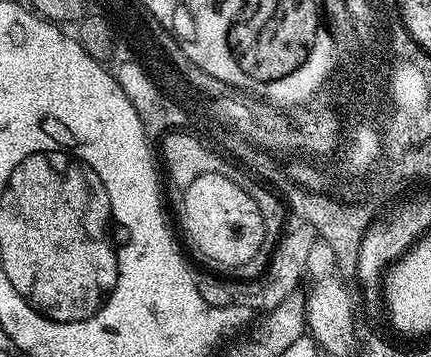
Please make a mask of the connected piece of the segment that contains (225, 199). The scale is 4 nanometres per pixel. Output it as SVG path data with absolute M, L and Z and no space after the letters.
M207 174L197 177L182 191L179 222L187 233L187 242L203 258L219 266L237 268L265 244L265 228L259 203L236 179Z

